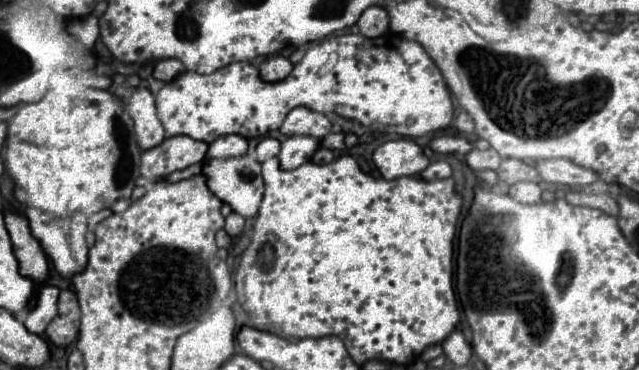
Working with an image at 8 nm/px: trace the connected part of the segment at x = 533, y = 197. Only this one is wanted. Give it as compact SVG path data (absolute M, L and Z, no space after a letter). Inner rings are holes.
M519 181L509 185L509 195L519 203L539 203L541 201L541 185L533 181Z

